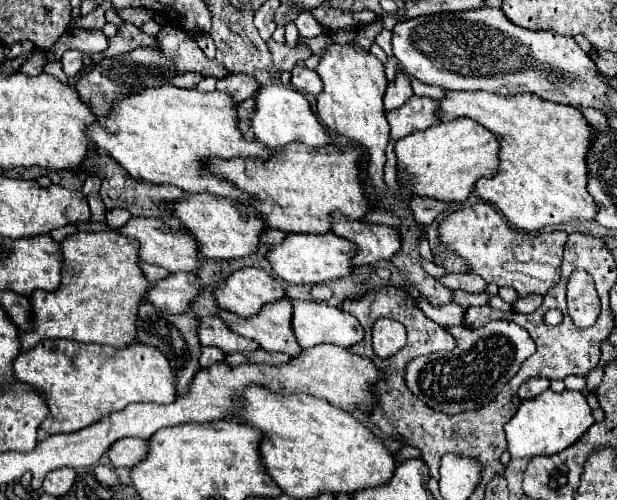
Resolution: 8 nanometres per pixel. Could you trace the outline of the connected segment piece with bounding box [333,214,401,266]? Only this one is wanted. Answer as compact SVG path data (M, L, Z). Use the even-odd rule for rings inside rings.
M333 216L333 232L357 244L355 266L373 264L379 260L389 260L401 248L401 236L391 226L379 226L369 222L349 220L345 216Z

